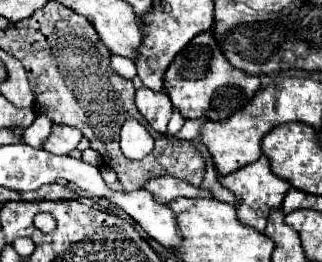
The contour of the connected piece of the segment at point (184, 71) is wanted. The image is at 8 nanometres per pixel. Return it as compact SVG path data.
M211 31L191 39L191 43L173 59L163 77L163 91L185 119L221 121L231 113L241 111L241 107L245 107L245 103L249 103L249 99L253 99L259 89L261 81L257 75L247 75L229 65L213 41Z

